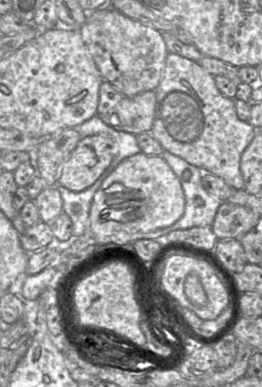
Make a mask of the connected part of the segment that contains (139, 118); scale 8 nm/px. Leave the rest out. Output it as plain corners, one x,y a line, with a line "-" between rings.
107,81
100,85
96,115
116,130
134,135
150,132
155,108
154,91
127,96

